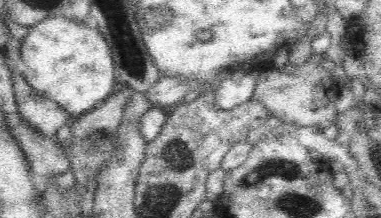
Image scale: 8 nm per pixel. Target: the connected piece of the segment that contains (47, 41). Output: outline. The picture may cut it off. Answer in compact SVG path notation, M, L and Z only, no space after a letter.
M49 17L29 28L27 37L18 44L25 81L43 97L58 103L70 120L85 115L105 101L117 83L109 45L97 29L86 24L65 17Z

